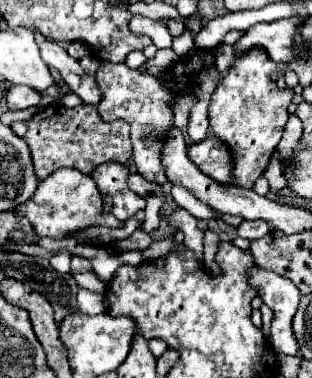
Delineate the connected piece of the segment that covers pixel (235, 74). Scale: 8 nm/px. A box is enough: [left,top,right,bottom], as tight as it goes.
[208,48,294,188]

